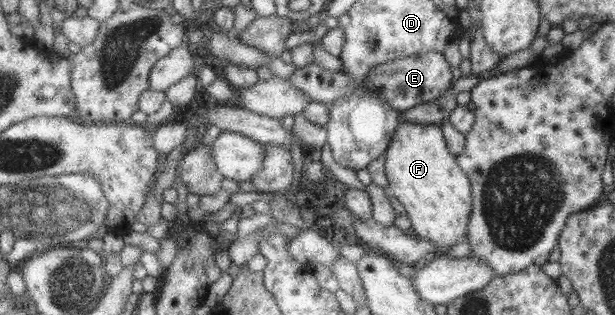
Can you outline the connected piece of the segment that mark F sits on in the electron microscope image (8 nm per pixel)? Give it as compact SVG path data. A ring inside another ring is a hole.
M405 121L384 155L388 190L406 206L414 234L434 242L436 255L444 256L459 240L467 238L474 209L472 179L449 148L444 130L440 124Z

